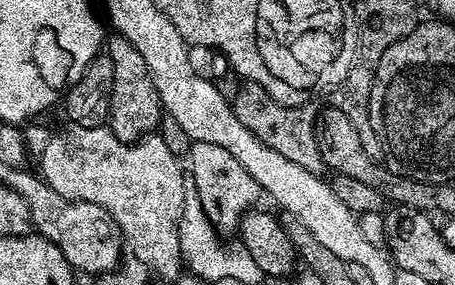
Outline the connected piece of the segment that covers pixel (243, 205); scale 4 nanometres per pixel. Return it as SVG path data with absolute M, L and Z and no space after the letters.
M203 141L191 143L188 160L190 160L188 172L193 191L211 224L220 234L235 233L239 220L257 203L255 201L259 196L262 196L261 186L230 152L218 144Z

